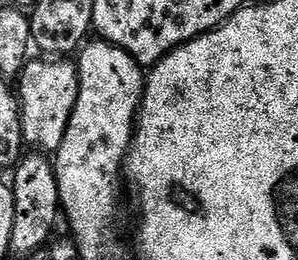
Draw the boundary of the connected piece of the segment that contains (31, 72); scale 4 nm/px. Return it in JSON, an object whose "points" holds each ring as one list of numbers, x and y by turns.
{"points":[[50,57,45,61,47,63,27,62,20,76,22,91,18,95,18,105,22,109,22,142,38,153,56,153,64,141,72,109,76,109,78,69,62,57]]}

